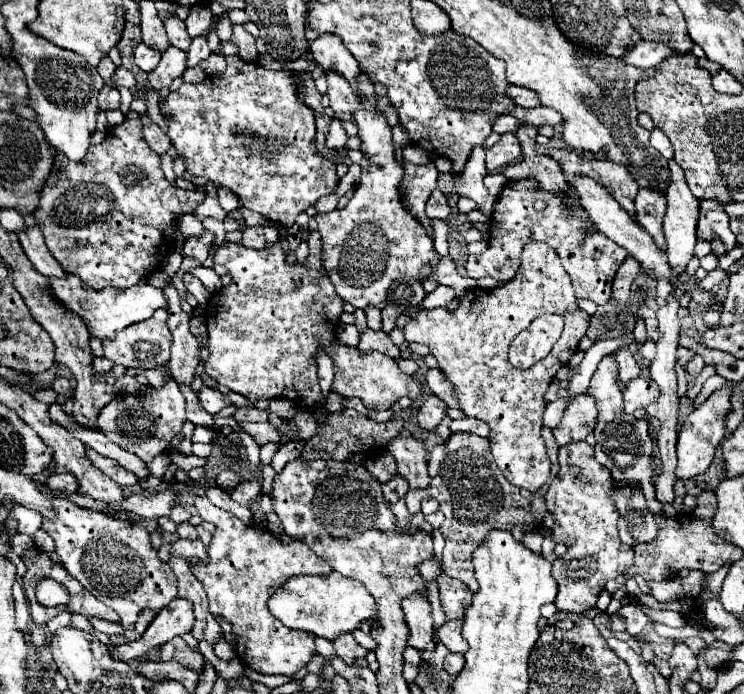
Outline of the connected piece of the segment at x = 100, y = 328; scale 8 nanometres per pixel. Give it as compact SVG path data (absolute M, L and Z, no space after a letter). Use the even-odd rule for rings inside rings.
M69 274L59 280L59 278L49 278L49 292L55 300L59 300L67 310L71 310L73 314L77 314L91 336L99 338L99 340L113 340L115 332L151 318L151 314L157 308L165 308L167 306L167 298L159 288L153 288L151 284L137 284L133 286L133 290L115 290L115 288L105 288L105 290L93 290L89 286L85 286L77 276Z

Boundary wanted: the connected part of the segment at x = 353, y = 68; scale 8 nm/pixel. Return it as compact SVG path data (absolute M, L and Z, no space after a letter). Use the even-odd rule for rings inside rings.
M321 34L315 42L311 42L311 54L321 64L323 70L335 70L343 74L351 86L357 88L357 74L361 72L357 60L343 46L341 38L335 34Z

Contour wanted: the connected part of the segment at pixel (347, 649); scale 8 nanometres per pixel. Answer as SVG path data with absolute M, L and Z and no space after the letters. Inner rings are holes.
M343 634L337 640L333 640L333 646L337 648L337 654L341 660L359 660L365 658L367 650L361 648L351 634Z

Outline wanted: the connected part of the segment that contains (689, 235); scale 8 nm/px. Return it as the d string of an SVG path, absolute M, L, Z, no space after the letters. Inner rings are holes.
M669 160L667 168L669 168L669 190L667 190L667 214L663 220L663 232L669 244L667 250L669 264L673 266L673 270L677 270L677 274L681 274L681 270L685 270L689 260L693 258L693 248L697 242L695 230L697 230L697 216L699 216L699 200L691 194L681 166L675 160Z

